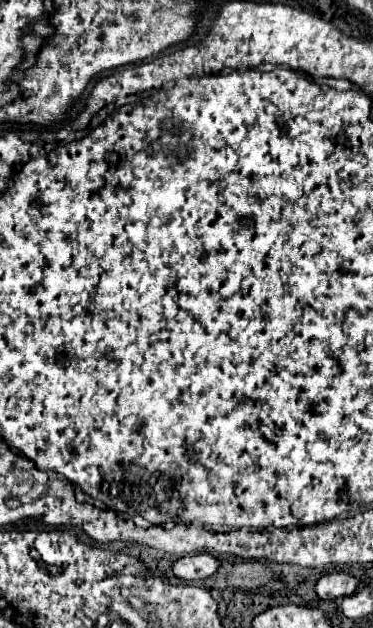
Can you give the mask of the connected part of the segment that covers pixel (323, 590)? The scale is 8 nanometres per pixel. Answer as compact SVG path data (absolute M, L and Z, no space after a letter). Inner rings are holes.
M333 573L333 575L323 575L317 581L317 595L321 599L337 599L337 597L347 597L355 591L357 579L345 573Z

